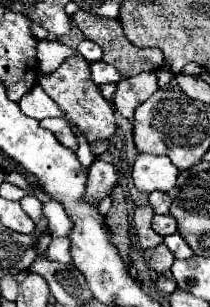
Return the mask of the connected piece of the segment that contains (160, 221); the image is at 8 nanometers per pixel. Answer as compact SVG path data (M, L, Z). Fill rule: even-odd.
M156 214L154 220L152 220L152 228L160 236L168 236L168 234L174 234L176 232L176 220L170 214L164 214L164 216L158 216Z

